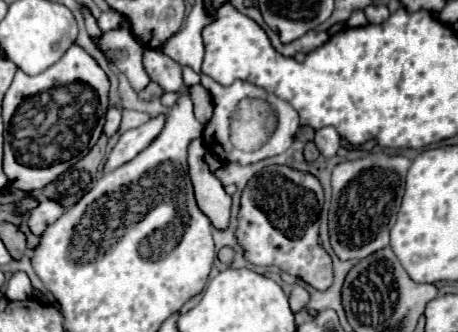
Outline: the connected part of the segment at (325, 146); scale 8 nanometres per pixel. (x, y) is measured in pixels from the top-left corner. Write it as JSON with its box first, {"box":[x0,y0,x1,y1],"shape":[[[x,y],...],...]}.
{"box":[314,127,340,157],"shape":[[[322,127],[316,131],[314,143],[324,157],[334,157],[338,147],[340,147],[340,135],[334,127]]]}

